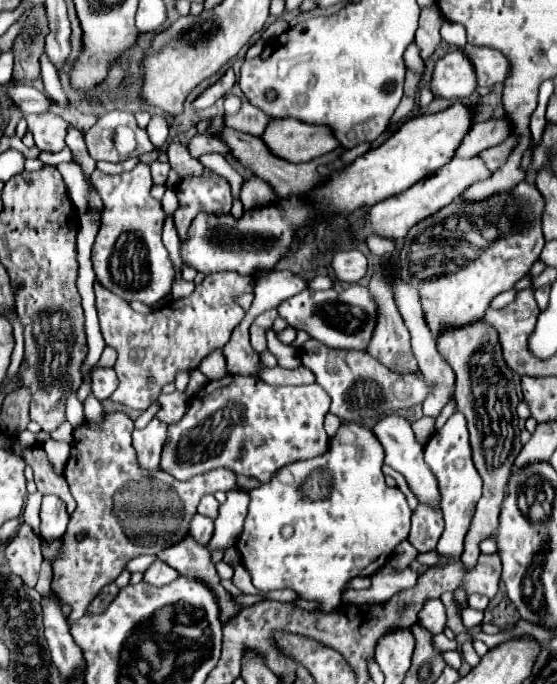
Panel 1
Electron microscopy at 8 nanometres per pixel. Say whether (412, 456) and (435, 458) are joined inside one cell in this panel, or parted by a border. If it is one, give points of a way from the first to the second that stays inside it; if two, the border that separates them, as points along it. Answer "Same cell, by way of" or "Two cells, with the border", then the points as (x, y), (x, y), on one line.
Two cells, with the border (423, 445), (424, 460), (438, 483), (441, 496), (440, 502)

